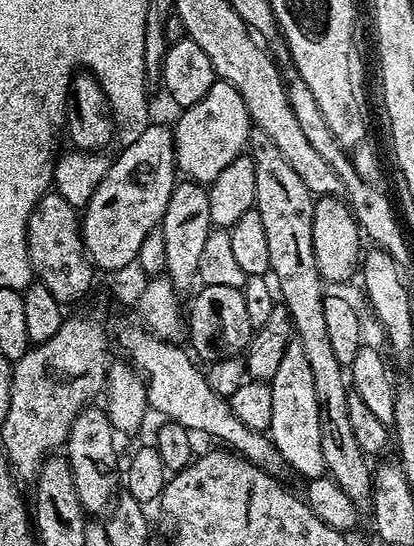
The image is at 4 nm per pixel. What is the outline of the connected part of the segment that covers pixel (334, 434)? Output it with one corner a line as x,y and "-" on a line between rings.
252,130
249,154
253,161
253,171
257,173
257,197
253,210
261,213
261,222
265,228
270,274
281,301
289,309
291,323
295,327
294,336
305,349
309,369
313,372
313,389
317,393
317,409
321,417
321,457
325,457
327,475
356,507
370,508
373,463
361,445
357,445
353,428
349,426
349,379
329,342
323,304
325,284
317,269
317,257
313,257
313,209
316,196
312,195
305,181
297,177
293,165
285,161
281,149
277,149
277,145
273,145
273,141
269,141
263,131

